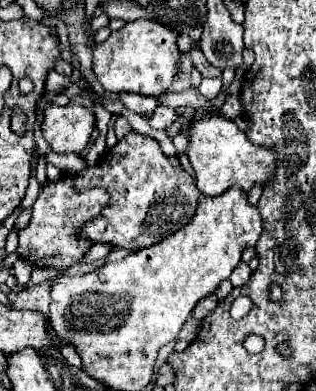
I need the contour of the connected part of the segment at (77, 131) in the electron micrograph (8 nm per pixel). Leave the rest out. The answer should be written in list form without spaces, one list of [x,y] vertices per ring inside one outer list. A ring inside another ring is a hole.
[[[81,104],[49,106],[43,112],[43,136],[53,152],[83,154],[95,126],[95,114]]]

